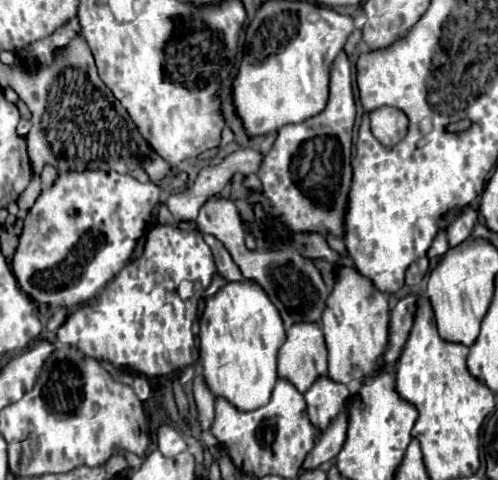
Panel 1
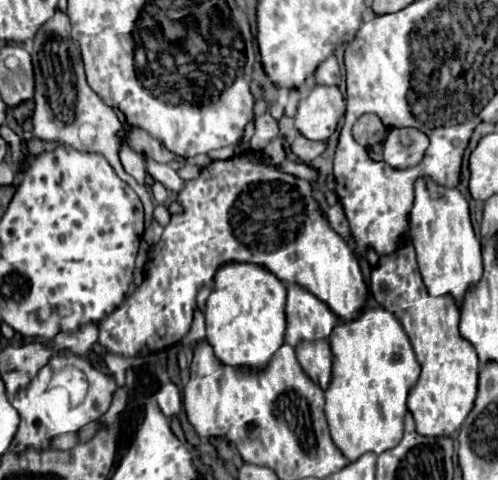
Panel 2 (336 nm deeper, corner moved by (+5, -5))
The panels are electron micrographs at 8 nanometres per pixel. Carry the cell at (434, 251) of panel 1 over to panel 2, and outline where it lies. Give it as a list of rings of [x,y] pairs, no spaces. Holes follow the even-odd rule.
[[[404,244],[396,254],[380,258],[380,266],[372,270],[370,290],[376,302],[400,320],[422,366],[420,380],[408,396],[408,410],[414,416],[416,432],[422,436],[452,436],[474,408],[480,372],[472,344],[464,342],[458,334],[458,304],[450,296],[434,298],[426,292],[412,244]]]

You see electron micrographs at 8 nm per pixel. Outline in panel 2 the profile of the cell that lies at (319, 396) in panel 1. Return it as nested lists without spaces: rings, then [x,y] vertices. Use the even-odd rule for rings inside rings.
[[[328,340],[302,342],[296,346],[296,356],[306,376],[316,386],[326,390],[332,380],[332,350],[328,346]]]

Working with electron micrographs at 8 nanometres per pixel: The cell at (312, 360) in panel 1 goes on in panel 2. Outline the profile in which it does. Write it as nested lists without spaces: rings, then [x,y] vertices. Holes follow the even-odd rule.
[[[288,286],[286,344],[298,346],[302,342],[328,338],[336,324],[338,318],[314,294],[300,286]]]

